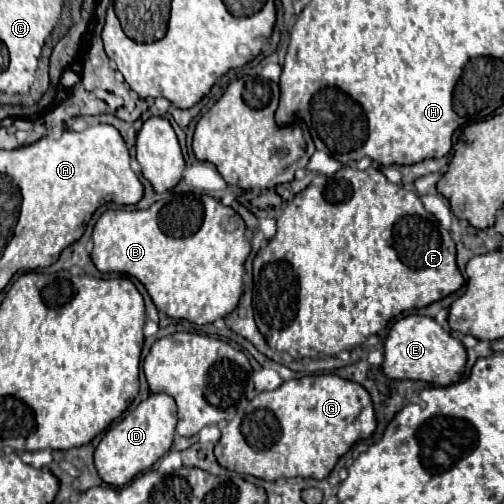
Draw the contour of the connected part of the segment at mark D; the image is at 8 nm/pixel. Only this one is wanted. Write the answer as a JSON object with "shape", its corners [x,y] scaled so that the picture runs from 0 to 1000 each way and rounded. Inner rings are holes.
{"shape":[[[300,780],[288,796],[276,800],[268,815],[252,819],[196,875],[188,891],[188,927],[196,946],[212,962],[240,966],[256,958],[268,942],[292,935],[323,899],[339,891],[347,867],[347,843],[351,843],[347,796],[327,780],[312,780],[312,784]]]}

